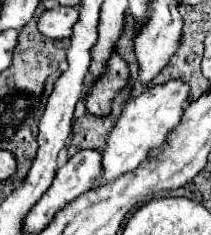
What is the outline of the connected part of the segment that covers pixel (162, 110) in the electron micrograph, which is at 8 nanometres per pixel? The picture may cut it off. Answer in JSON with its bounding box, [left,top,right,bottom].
[95,81,189,187]

